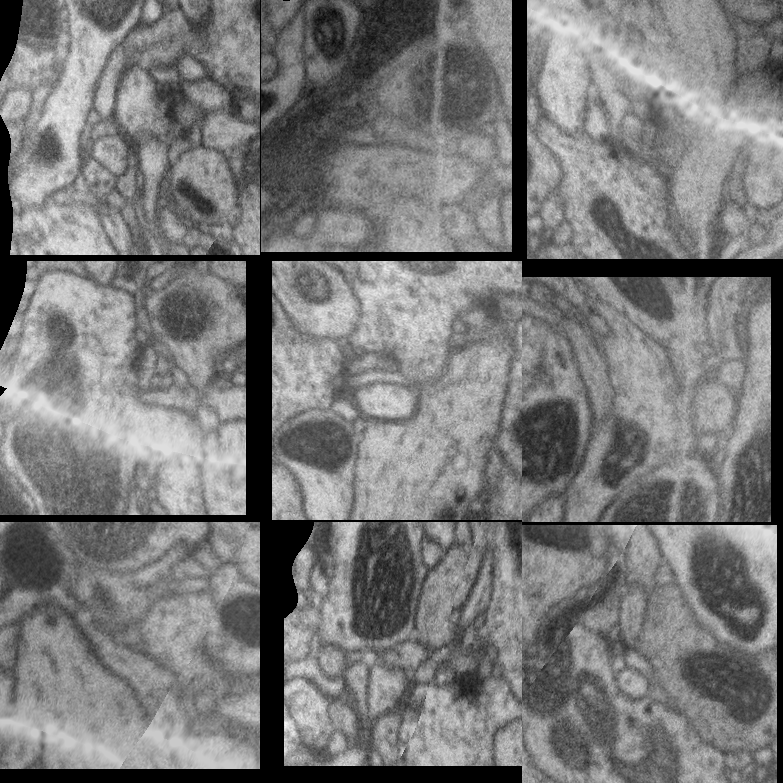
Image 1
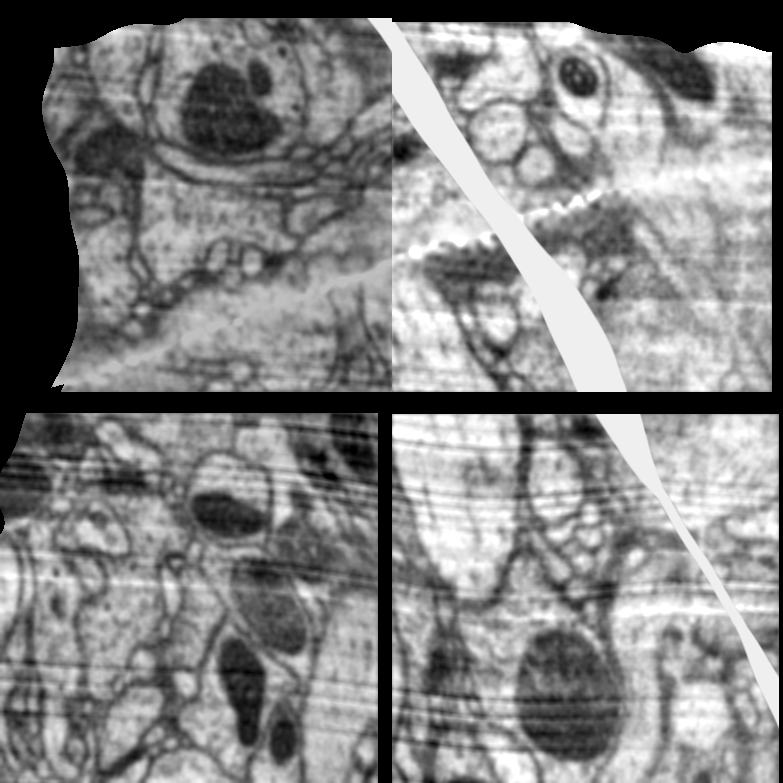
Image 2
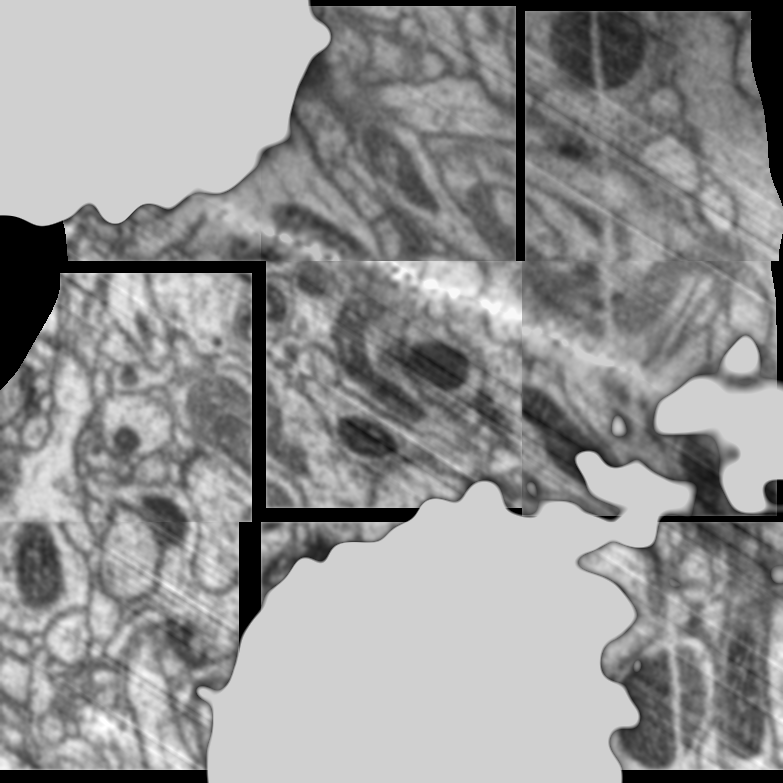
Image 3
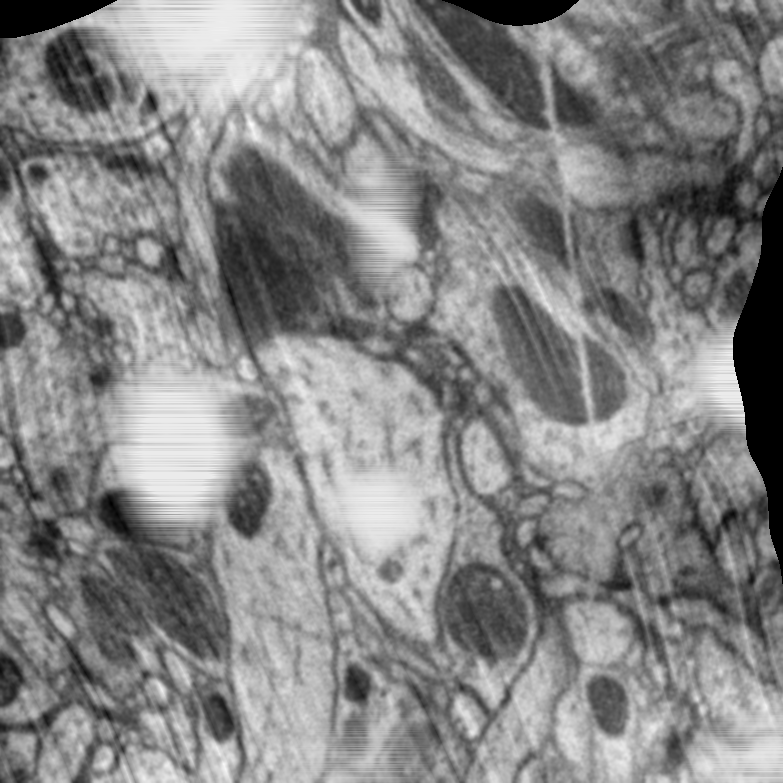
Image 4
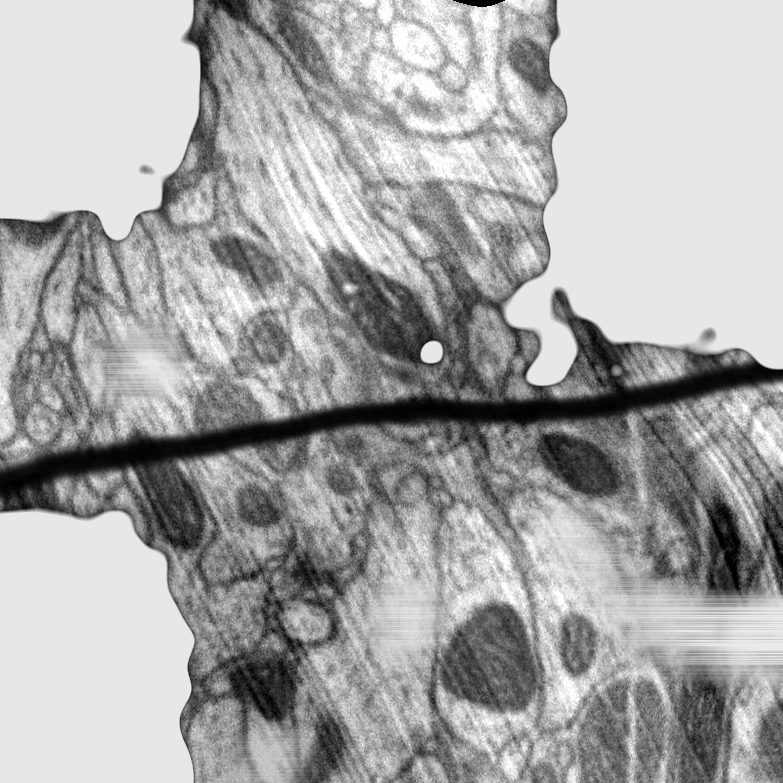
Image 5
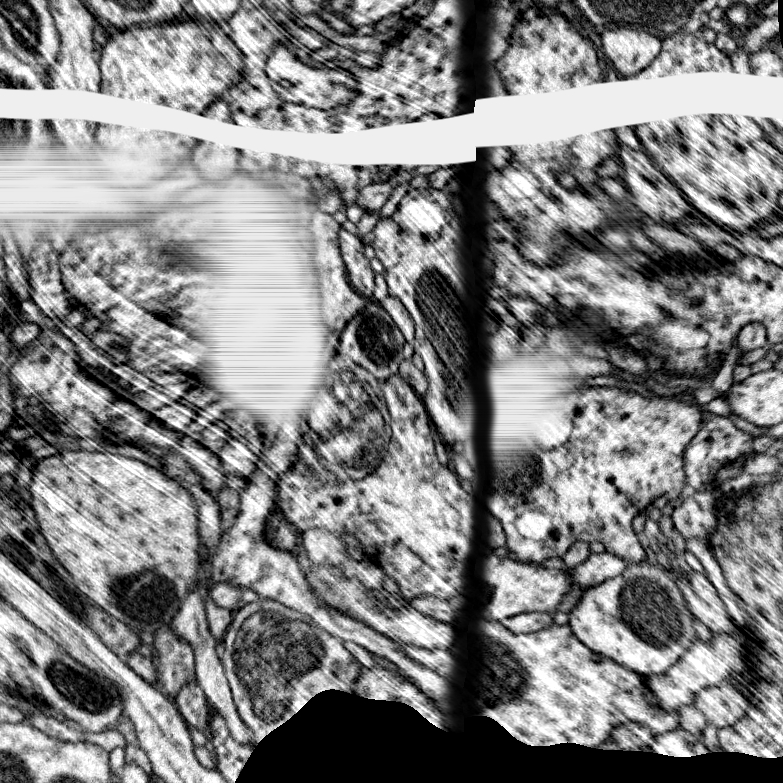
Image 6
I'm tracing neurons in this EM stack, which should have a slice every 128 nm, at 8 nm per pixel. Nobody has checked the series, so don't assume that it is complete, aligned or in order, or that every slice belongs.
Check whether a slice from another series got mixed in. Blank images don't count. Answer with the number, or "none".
6

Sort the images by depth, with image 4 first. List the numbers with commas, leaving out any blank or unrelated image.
4, 2, 1, 5, 3

